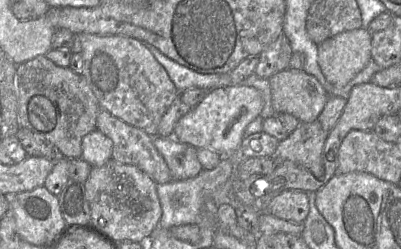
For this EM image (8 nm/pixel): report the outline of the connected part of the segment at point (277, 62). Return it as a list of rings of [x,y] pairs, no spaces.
[[[282,33],[272,44],[259,54],[255,75],[269,79],[274,74],[289,68],[293,50],[287,36]]]

